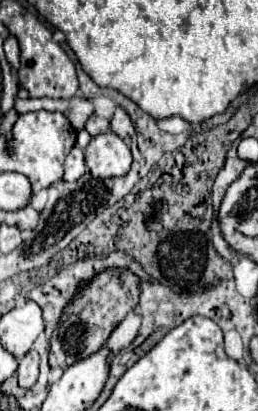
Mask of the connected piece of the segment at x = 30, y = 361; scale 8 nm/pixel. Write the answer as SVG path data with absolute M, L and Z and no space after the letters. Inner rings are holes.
M29 351L21 361L19 361L19 369L17 369L17 377L19 377L19 385L29 389L35 385L39 375L39 355L35 351Z

